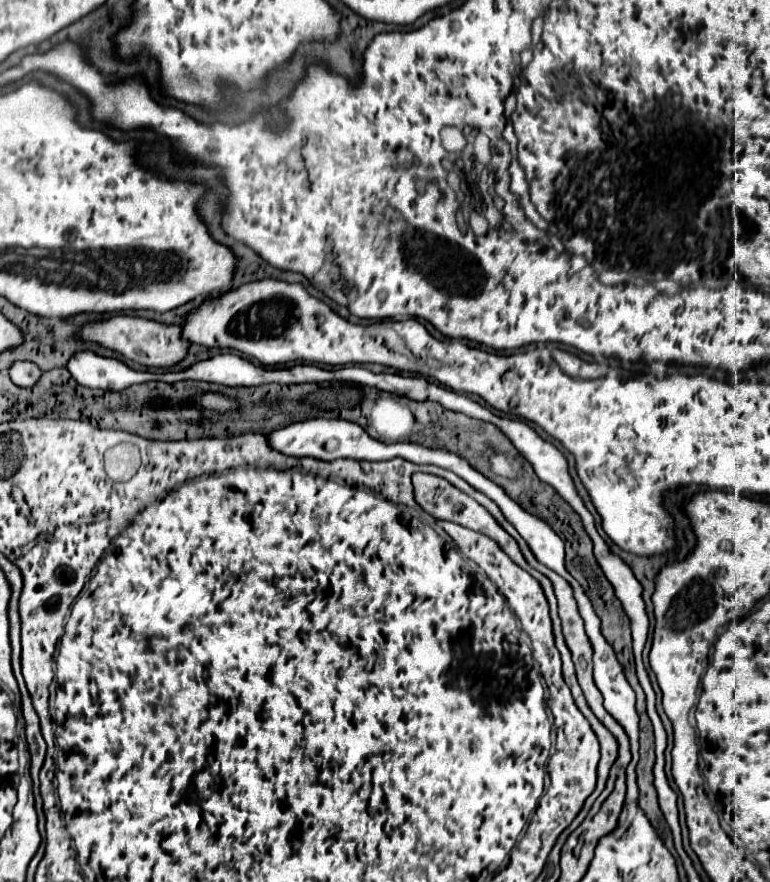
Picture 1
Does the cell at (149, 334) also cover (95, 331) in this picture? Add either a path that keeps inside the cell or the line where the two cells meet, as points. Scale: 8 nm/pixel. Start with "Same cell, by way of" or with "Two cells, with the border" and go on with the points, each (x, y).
Same cell, by way of (142, 328)

